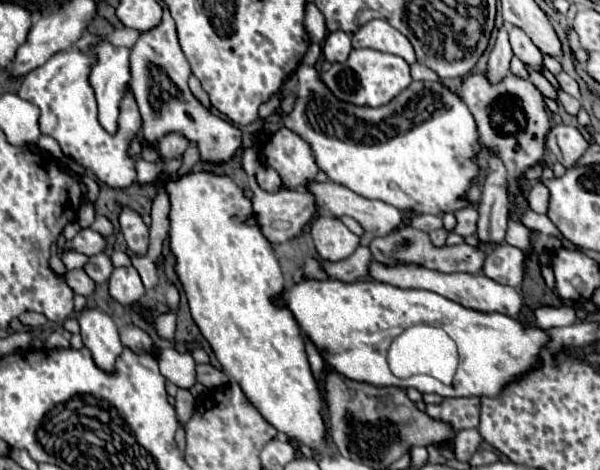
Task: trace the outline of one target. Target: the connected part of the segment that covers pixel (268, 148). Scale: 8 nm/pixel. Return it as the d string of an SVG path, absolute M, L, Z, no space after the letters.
M285 124L269 136L261 148L263 162L277 170L281 176L283 188L297 190L301 184L307 184L319 172L313 150L297 132Z

